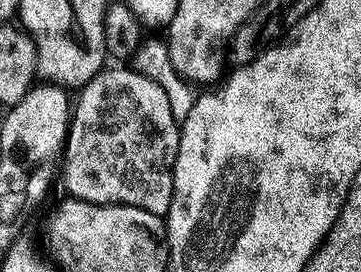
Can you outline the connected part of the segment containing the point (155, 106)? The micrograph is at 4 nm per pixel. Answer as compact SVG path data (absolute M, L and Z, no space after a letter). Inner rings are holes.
M132 68L109 70L91 79L91 90L95 90L99 102L103 102L103 98L111 102L111 122L107 122L107 130L95 134L95 146L87 150L87 174L61 174L61 182L71 193L68 195L80 202L96 202L99 206L136 206L145 212L166 216L173 196L181 124L174 119L169 96L161 83Z

